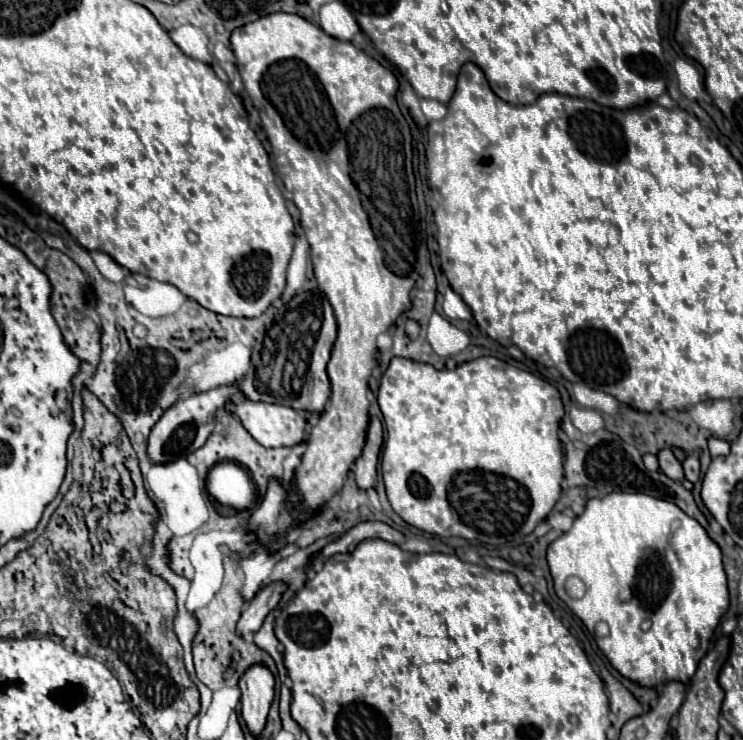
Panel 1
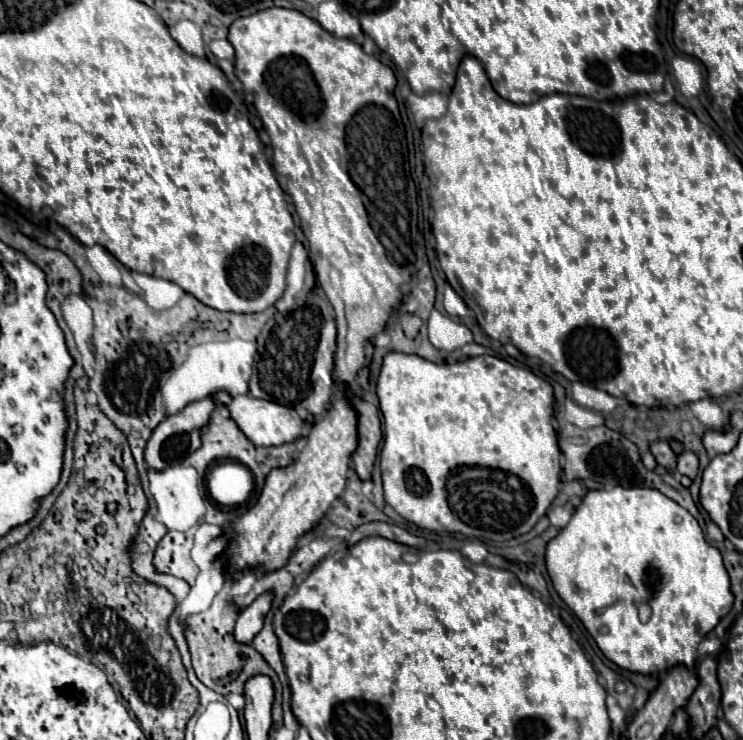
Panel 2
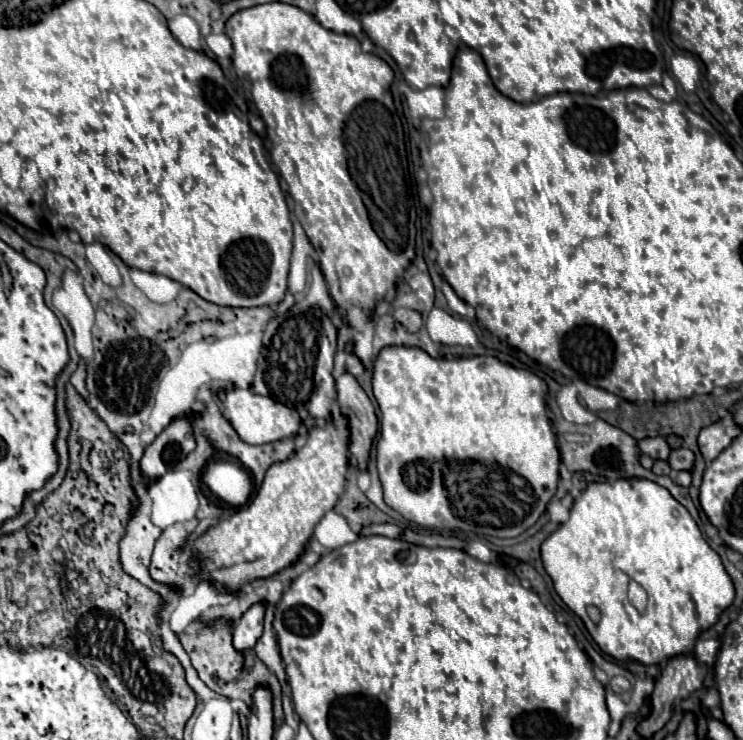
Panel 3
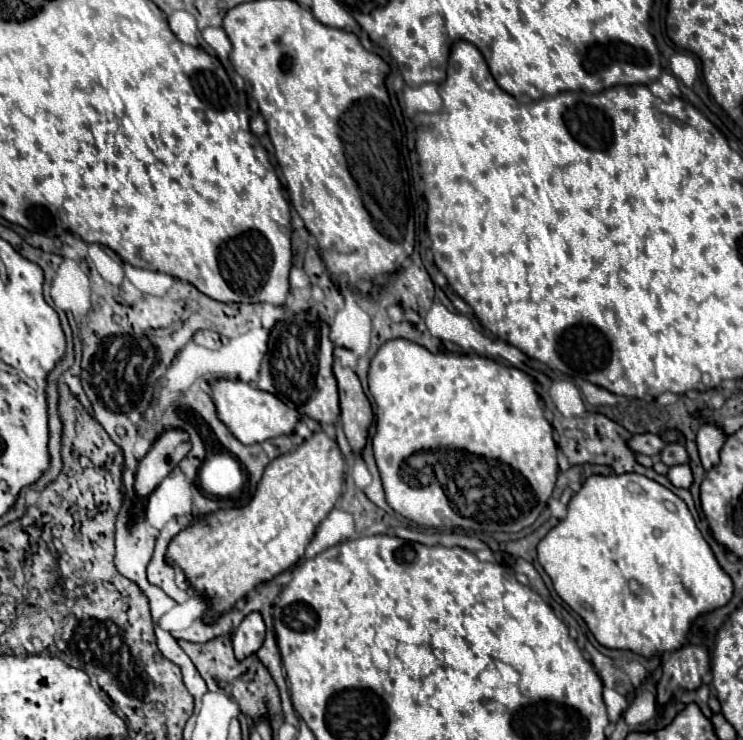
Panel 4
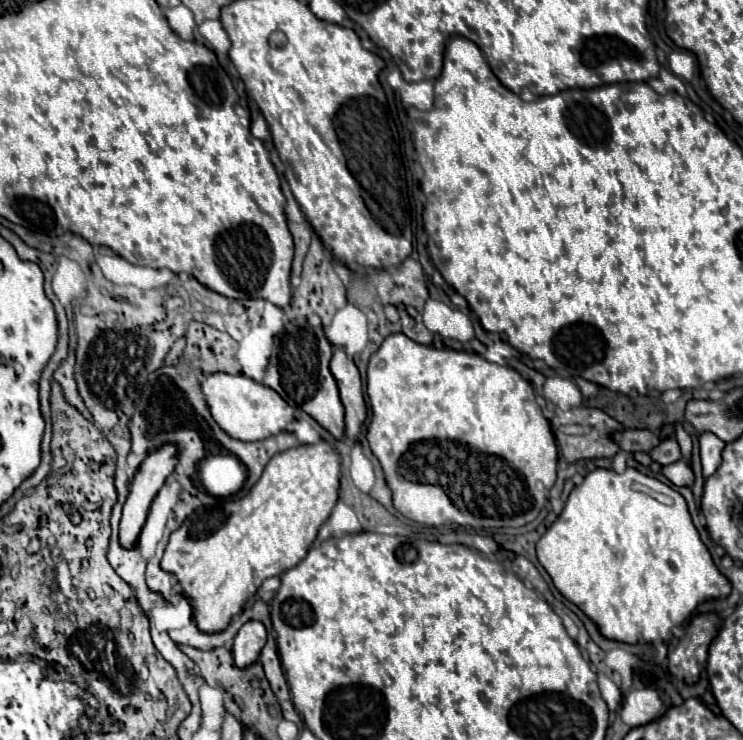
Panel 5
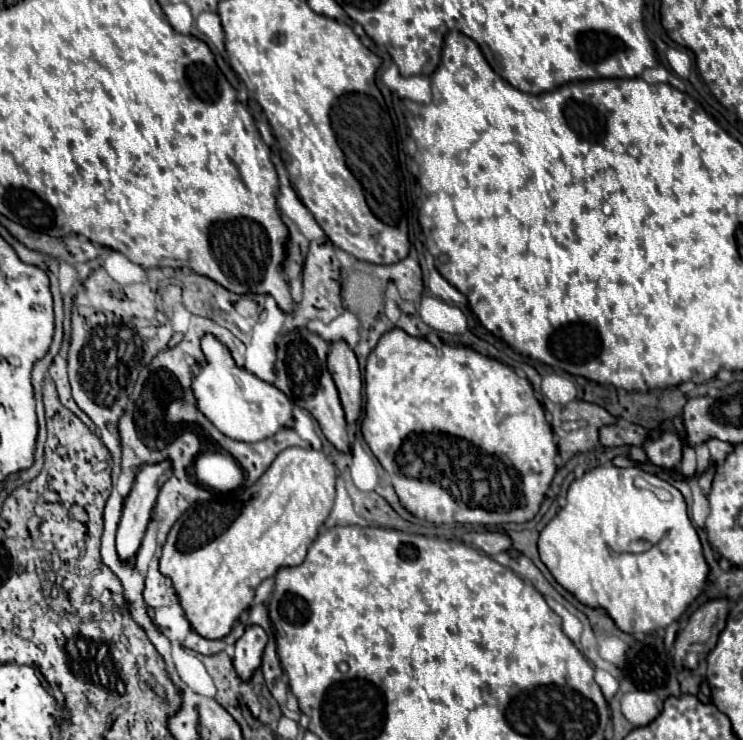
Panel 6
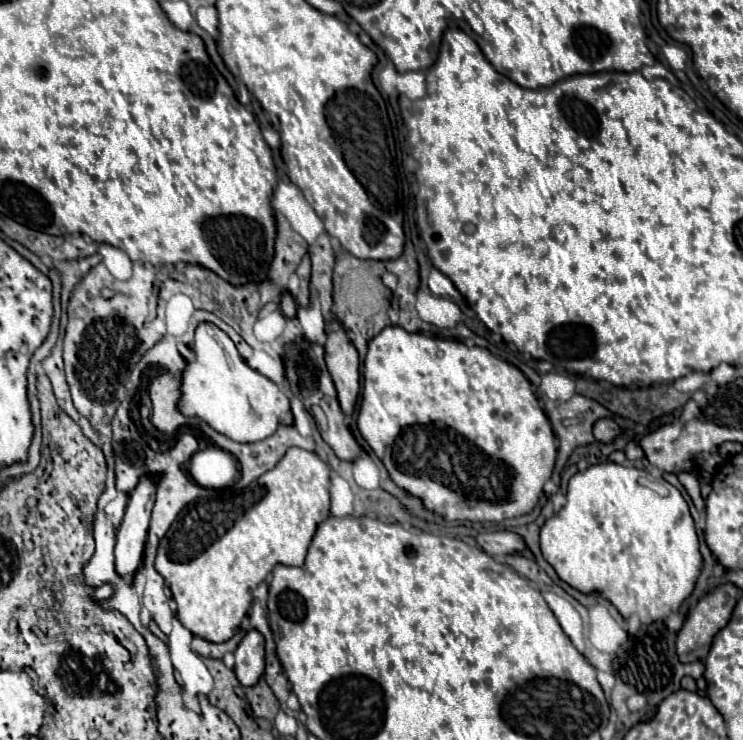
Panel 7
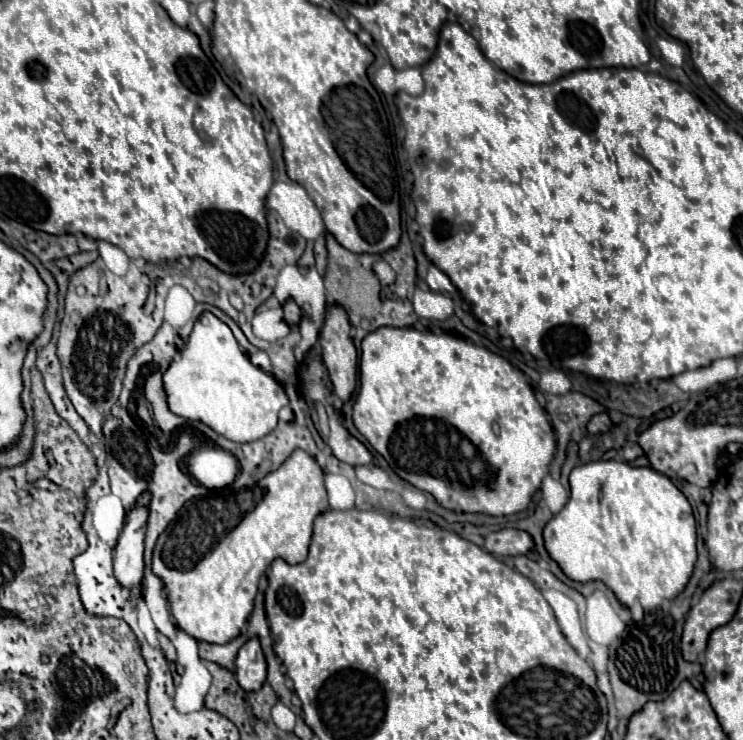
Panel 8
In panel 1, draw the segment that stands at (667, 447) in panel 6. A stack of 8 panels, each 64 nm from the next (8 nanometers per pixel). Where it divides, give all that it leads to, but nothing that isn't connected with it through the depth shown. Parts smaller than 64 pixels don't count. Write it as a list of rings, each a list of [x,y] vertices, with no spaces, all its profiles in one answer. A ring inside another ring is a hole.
[[[687,456],[684,460],[684,474],[686,474],[686,480],[690,480],[692,484],[698,482],[698,476],[700,476],[700,464],[698,464],[698,458],[696,456]]]

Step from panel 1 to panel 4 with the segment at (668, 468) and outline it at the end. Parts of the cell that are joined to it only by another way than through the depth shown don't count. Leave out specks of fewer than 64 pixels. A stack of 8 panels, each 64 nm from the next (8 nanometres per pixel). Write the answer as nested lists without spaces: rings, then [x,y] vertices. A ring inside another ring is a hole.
[[[636,434],[632,436],[630,444],[628,444],[634,452],[638,454],[646,454],[646,456],[658,456],[664,448],[664,442],[660,436],[656,434]]]

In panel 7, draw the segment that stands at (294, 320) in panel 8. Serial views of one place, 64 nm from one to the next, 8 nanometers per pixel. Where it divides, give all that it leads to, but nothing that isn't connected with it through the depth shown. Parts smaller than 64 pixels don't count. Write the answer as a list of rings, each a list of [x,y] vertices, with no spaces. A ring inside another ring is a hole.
[[[282,292],[282,298],[280,298],[280,310],[286,318],[294,318],[296,316],[296,302],[294,298],[288,294],[288,292]]]

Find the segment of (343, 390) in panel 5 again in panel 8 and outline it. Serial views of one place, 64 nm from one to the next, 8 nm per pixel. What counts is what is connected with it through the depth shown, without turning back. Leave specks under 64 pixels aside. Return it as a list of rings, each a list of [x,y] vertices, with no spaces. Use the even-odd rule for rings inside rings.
[[[330,306],[326,310],[324,328],[320,332],[322,360],[328,368],[334,394],[348,402],[356,388],[356,370],[358,370],[358,352],[350,338],[350,322],[346,312],[340,306]]]

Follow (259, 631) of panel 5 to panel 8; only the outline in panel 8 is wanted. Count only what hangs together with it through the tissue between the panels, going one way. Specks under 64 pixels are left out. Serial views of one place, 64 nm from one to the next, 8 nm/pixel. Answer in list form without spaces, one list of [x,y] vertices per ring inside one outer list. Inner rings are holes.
[[[250,638],[236,656],[236,678],[238,684],[246,690],[258,690],[266,680],[266,660],[262,654],[262,646],[258,638]]]

